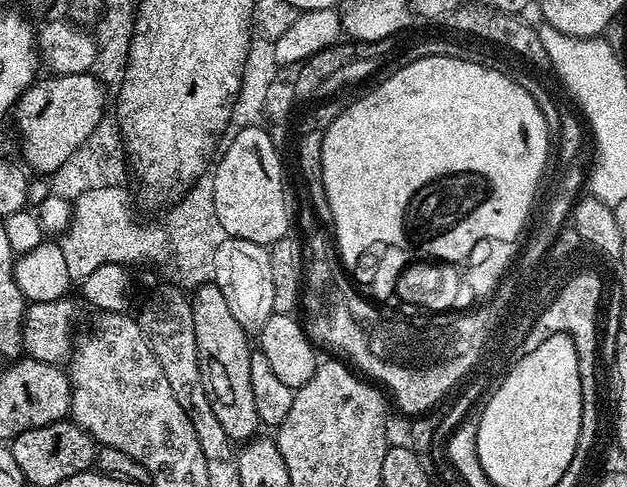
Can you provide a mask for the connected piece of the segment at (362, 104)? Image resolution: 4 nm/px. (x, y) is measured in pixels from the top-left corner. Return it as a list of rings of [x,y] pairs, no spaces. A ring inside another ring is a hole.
[[[454,57],[420,58],[407,66],[395,68],[393,72],[387,81],[380,82],[374,90],[370,89],[351,102],[335,122],[328,126],[322,139],[322,178],[324,191],[328,195],[328,207],[333,221],[332,237],[336,242],[338,256],[347,274],[374,299],[390,299],[395,296],[395,273],[398,273],[403,259],[440,262],[446,257],[462,257],[462,253],[466,253],[466,249],[470,249],[478,237],[517,242],[530,217],[530,208],[534,205],[534,196],[538,193],[538,184],[542,181],[550,150],[552,153],[548,125],[540,109],[528,91],[518,86],[508,75],[490,70],[480,63]]]

